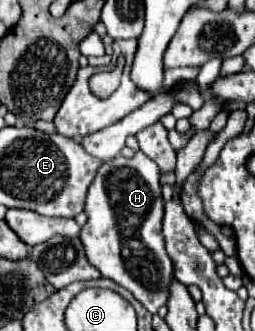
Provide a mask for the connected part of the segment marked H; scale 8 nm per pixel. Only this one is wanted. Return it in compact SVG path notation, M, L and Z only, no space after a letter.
M140 154L132 158L116 156L104 162L90 182L84 212L88 222L82 226L80 240L90 264L132 292L132 296L150 312L156 314L168 300L168 286L172 280L172 260L164 248L162 214L164 200L160 196L160 170Z

